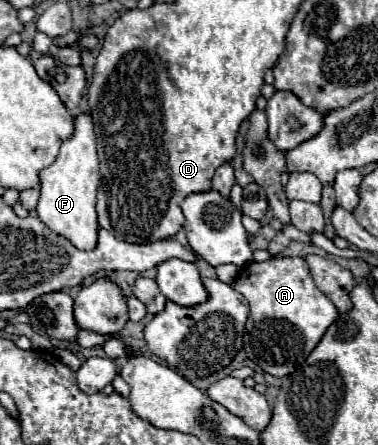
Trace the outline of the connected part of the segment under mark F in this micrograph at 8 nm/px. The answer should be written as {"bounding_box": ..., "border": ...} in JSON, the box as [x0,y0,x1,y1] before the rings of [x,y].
{"bounding_box":[36,114,100,248],"border":[[[90,114],[74,116],[74,134],[60,146],[60,154],[40,172],[40,200],[36,206],[38,218],[56,234],[68,238],[76,248],[96,246],[96,188],[100,184],[100,168],[96,154],[96,134]]]}

